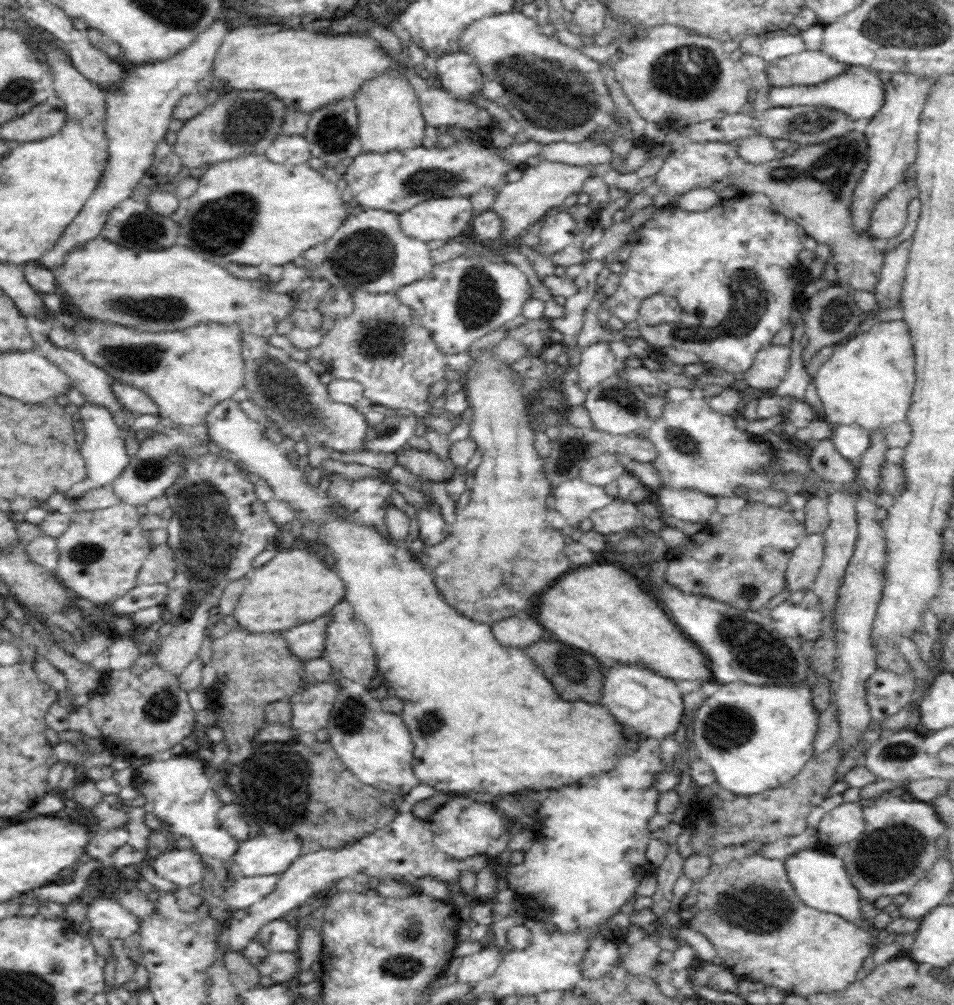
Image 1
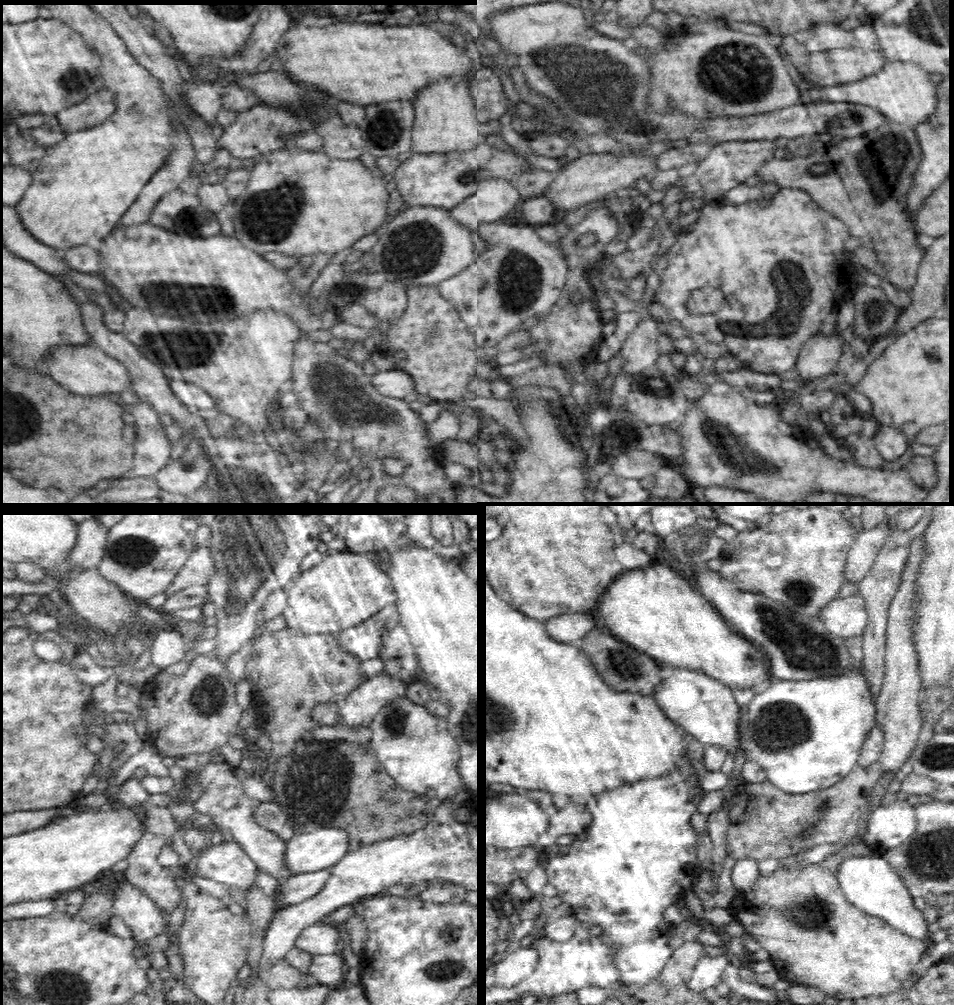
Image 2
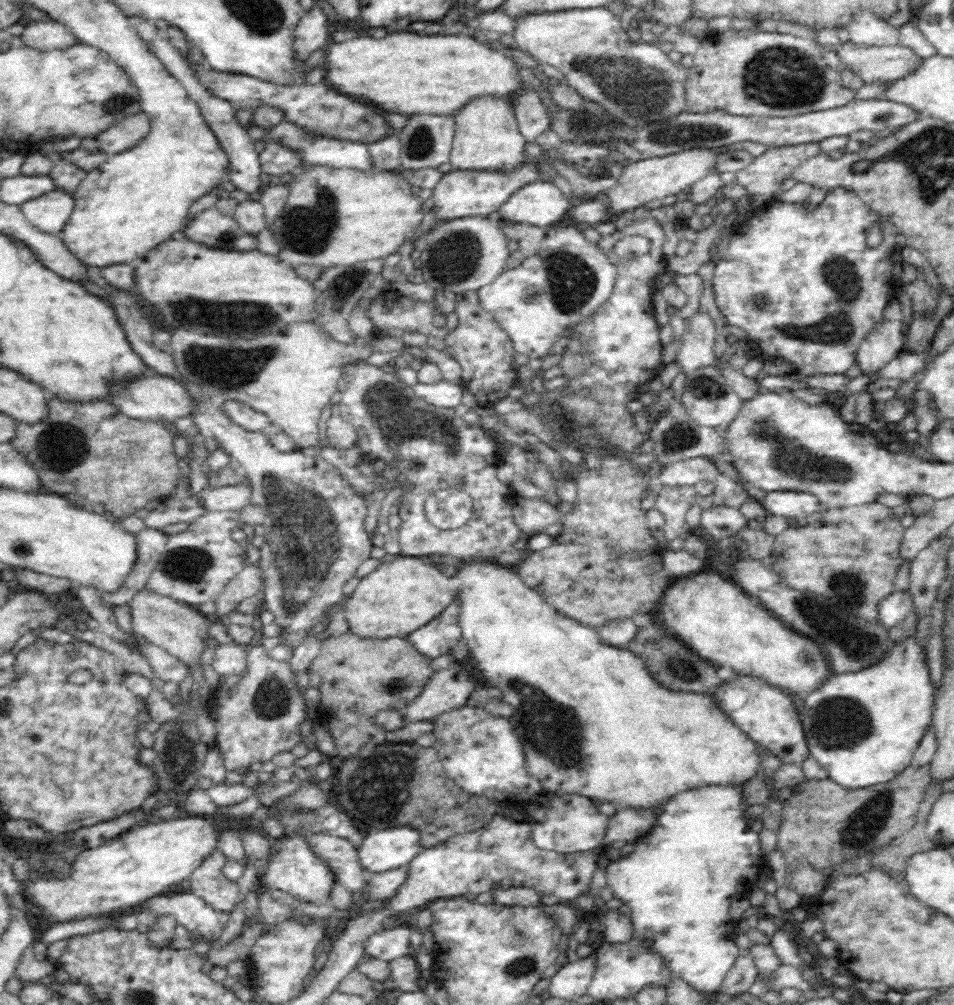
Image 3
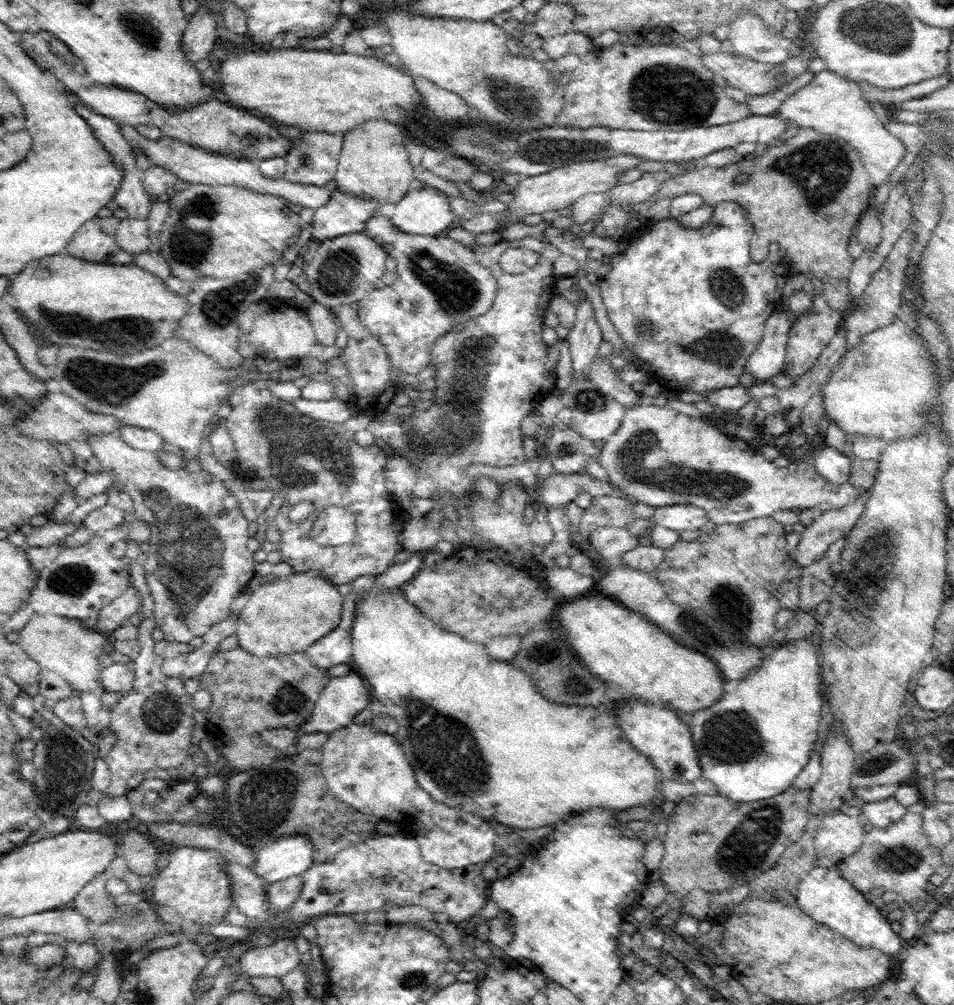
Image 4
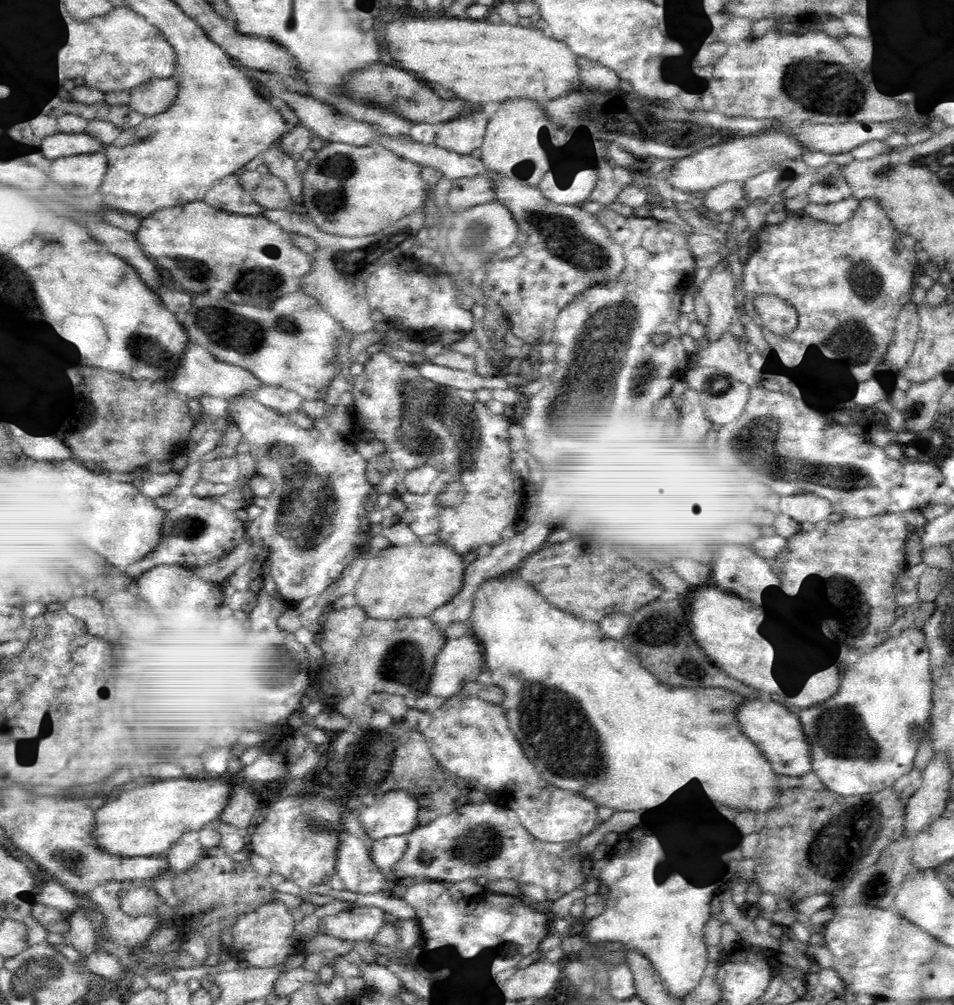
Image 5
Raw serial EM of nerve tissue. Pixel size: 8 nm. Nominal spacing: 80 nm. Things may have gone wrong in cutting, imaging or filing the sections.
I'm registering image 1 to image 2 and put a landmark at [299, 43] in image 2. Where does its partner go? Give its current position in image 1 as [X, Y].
[244, 51]

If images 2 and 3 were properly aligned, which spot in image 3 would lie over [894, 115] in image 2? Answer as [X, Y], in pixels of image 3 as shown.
[939, 111]

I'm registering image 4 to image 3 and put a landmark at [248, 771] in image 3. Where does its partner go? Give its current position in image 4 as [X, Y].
[135, 787]

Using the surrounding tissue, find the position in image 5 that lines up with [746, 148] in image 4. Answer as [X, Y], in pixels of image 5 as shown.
[892, 144]

